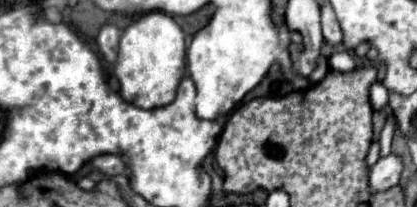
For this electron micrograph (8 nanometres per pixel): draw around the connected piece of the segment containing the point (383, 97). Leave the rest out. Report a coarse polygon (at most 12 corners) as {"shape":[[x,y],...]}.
{"shape":[[381,83],[371,85],[371,105],[381,111],[389,105],[389,93]]}

